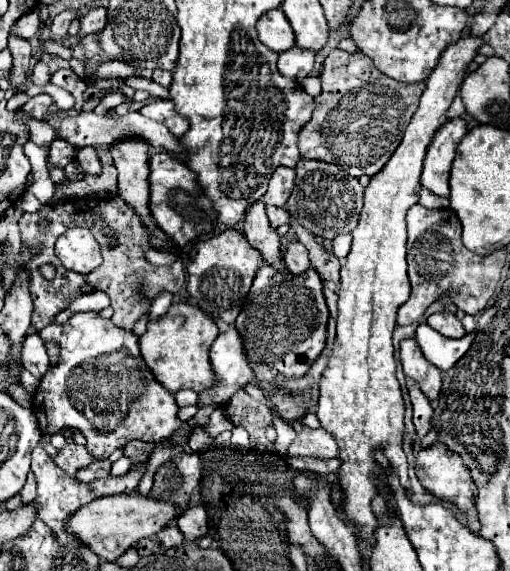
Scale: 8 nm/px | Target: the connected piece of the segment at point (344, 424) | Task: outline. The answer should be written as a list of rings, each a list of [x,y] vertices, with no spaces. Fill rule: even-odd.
[[[464,37],[458,43],[452,43],[438,59],[438,65],[434,67],[434,71],[430,73],[430,77],[426,79],[426,89],[420,97],[420,105],[416,109],[416,113],[412,115],[410,125],[406,127],[404,139],[398,145],[398,149],[394,151],[394,155],[390,157],[390,163],[386,163],[386,167],[374,175],[368,183],[368,187],[364,189],[364,207],[360,213],[360,221],[358,227],[352,231],[352,249],[348,253],[348,257],[342,263],[340,269],[340,299],[338,299],[338,321],[336,321],[336,341],[334,341],[334,349],[332,349],[332,357],[330,363],[326,367],[326,371],[322,373],[320,379],[320,403],[318,403],[318,419],[322,429],[326,429],[330,435],[334,435],[336,443],[338,443],[338,459],[342,461],[342,465],[338,467],[338,487],[342,493],[342,501],[340,501],[340,509],[348,519],[348,525],[354,529],[354,533],[360,537],[362,543],[366,543],[368,547],[372,547],[376,543],[374,539],[374,531],[378,527],[378,517],[372,511],[372,499],[382,495],[382,497],[390,497],[392,491],[386,485],[386,477],[380,473],[384,471],[382,465],[374,459],[376,451],[382,451],[388,461],[390,461],[390,469],[394,469],[394,473],[398,477],[402,477],[402,487],[406,487],[408,497],[412,497],[412,489],[410,489],[410,481],[408,481],[408,461],[406,455],[402,451],[402,437],[404,437],[404,401],[402,401],[402,393],[400,393],[400,385],[398,379],[394,375],[396,363],[394,363],[394,347],[392,347],[392,331],[396,327],[396,311],[398,307],[410,297],[410,281],[408,281],[408,273],[406,273],[406,211],[418,203],[418,193],[420,193],[420,167],[426,155],[426,147],[430,145],[430,139],[434,135],[434,131],[446,123],[446,111],[450,107],[450,103],[454,101],[456,89],[460,87],[462,79],[464,79],[464,69],[466,65],[476,57],[478,47],[484,41],[480,37]]]

